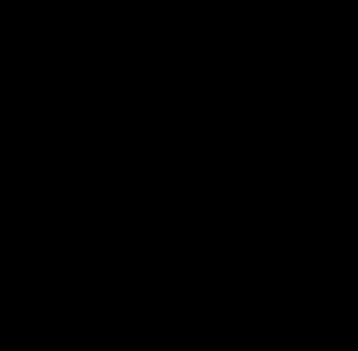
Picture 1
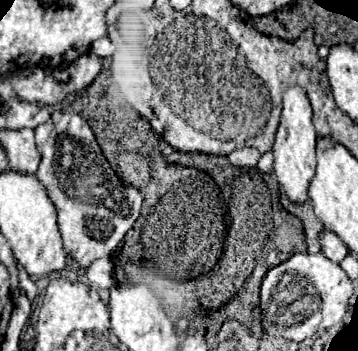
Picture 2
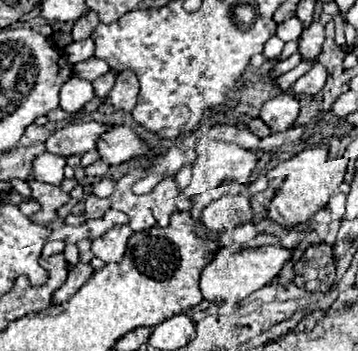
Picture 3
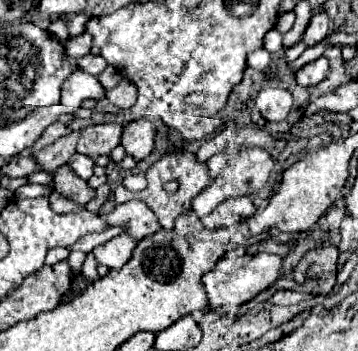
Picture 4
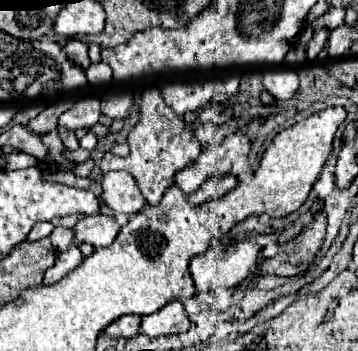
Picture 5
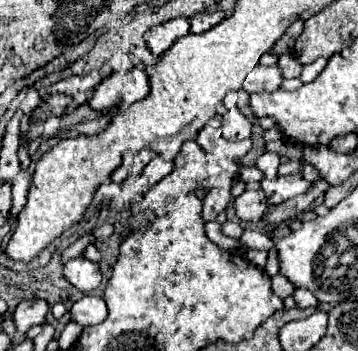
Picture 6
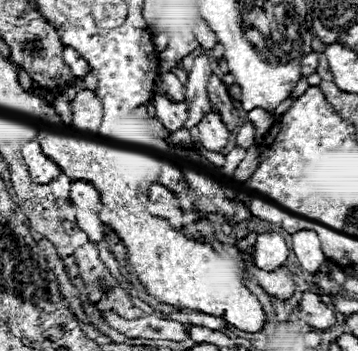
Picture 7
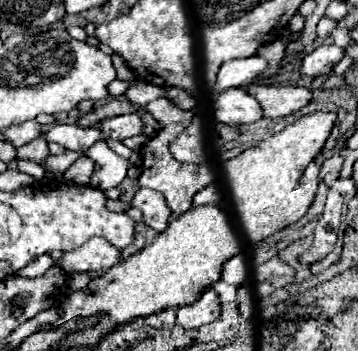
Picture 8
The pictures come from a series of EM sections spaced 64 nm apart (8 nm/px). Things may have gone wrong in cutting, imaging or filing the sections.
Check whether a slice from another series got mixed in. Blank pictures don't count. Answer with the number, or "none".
2

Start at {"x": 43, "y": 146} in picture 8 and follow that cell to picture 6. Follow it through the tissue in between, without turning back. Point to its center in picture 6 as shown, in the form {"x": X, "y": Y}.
{"x": 335, "y": 167}

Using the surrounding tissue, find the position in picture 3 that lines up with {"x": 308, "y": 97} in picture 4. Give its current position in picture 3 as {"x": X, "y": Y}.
{"x": 310, "y": 103}

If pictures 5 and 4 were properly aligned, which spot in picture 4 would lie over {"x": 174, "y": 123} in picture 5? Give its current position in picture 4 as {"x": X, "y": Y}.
{"x": 191, "y": 151}

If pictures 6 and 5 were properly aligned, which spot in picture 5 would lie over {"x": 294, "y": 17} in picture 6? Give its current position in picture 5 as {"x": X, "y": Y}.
{"x": 52, "y": 291}

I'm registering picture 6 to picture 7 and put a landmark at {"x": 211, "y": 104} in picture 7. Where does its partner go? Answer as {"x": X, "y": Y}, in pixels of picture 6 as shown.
{"x": 279, "y": 204}

